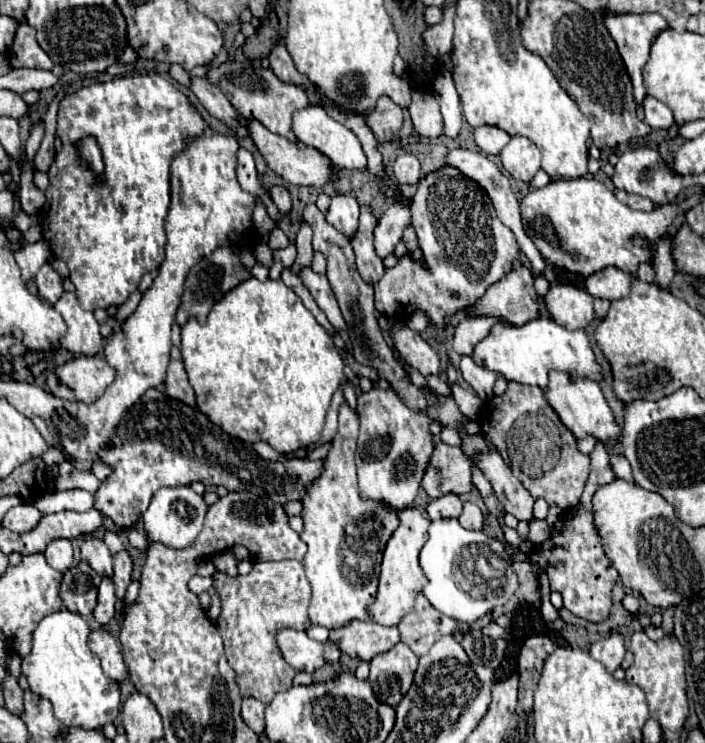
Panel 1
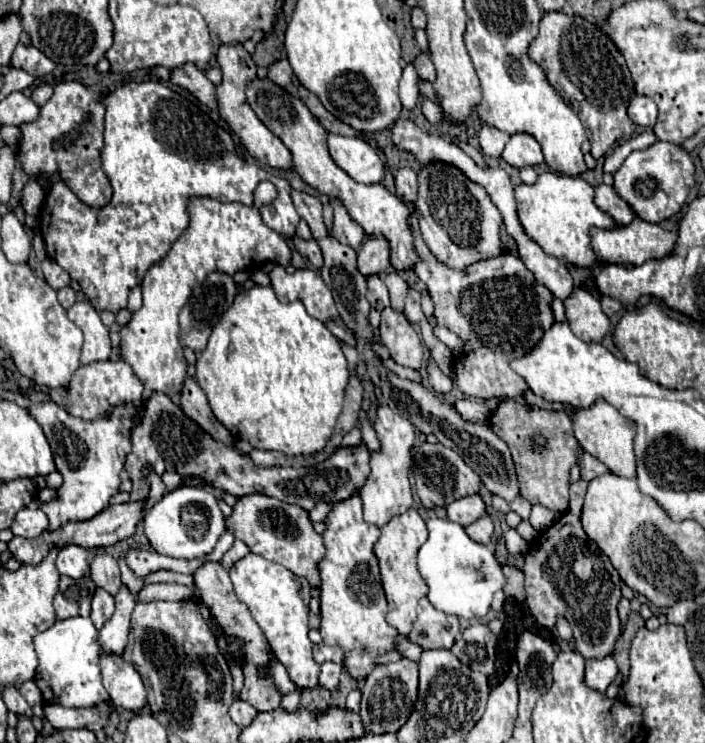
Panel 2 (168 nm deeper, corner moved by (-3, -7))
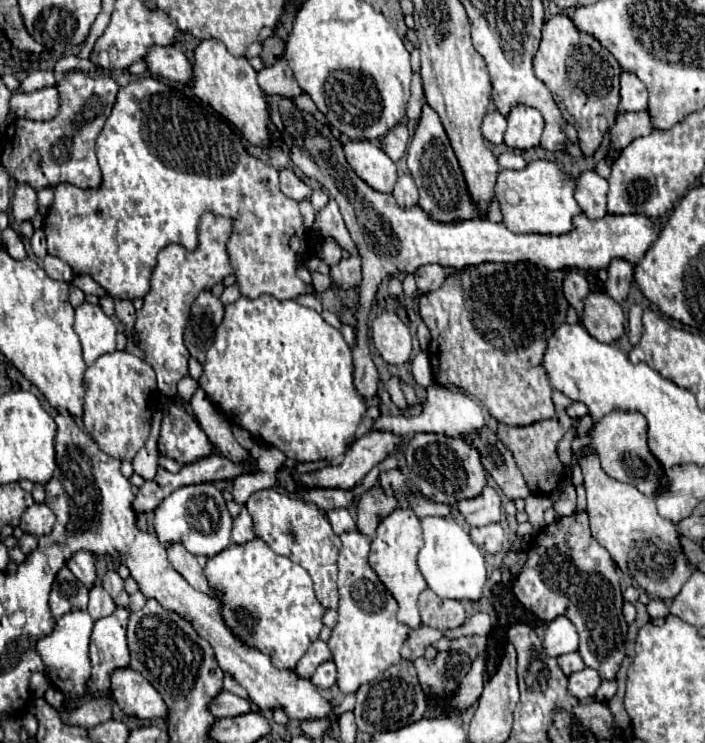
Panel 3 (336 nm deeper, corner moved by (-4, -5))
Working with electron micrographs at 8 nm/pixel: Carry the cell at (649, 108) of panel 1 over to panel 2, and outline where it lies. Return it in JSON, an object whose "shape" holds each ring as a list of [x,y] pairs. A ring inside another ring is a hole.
{"shape":[[[641,94],[633,96],[633,100],[627,106],[627,114],[635,124],[645,126],[645,128],[651,128],[657,120],[655,102],[649,96],[641,96]]]}

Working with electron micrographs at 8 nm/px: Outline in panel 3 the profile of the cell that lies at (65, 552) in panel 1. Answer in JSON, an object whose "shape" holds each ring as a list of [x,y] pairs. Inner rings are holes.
{"shape":[[[80,550],[72,554],[72,558],[66,562],[66,566],[72,570],[72,574],[86,586],[92,588],[96,580],[96,568],[94,568],[94,556],[86,550]]]}

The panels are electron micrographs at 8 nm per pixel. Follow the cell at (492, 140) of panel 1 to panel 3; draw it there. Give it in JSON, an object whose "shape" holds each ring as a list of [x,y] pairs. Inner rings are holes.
{"shape":[[[490,112],[482,122],[482,136],[492,144],[502,144],[506,132],[506,118],[498,112]]]}

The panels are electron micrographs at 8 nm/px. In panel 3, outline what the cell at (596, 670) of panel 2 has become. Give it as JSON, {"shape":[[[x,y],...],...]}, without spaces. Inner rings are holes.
{"shape":[[[584,668],[576,674],[572,674],[568,678],[568,690],[572,696],[584,700],[588,696],[594,696],[596,690],[600,688],[602,684],[602,678],[600,678],[600,672],[598,670],[592,670],[592,668]]]}

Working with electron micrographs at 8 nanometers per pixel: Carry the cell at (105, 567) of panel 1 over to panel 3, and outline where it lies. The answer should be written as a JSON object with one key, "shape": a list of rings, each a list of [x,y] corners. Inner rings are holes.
{"shape":[[[108,570],[108,572],[104,574],[102,586],[104,586],[104,590],[112,596],[112,600],[116,602],[116,606],[124,606],[124,608],[130,606],[128,594],[126,594],[126,590],[124,590],[124,580],[118,576],[116,570]]]}

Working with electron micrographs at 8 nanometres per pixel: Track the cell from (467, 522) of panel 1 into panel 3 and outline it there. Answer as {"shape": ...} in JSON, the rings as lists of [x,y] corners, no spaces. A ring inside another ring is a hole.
{"shape":[[[488,524],[488,526],[480,526],[480,528],[470,528],[470,538],[484,548],[490,554],[496,554],[502,550],[502,542],[504,542],[504,532],[500,524]]]}

